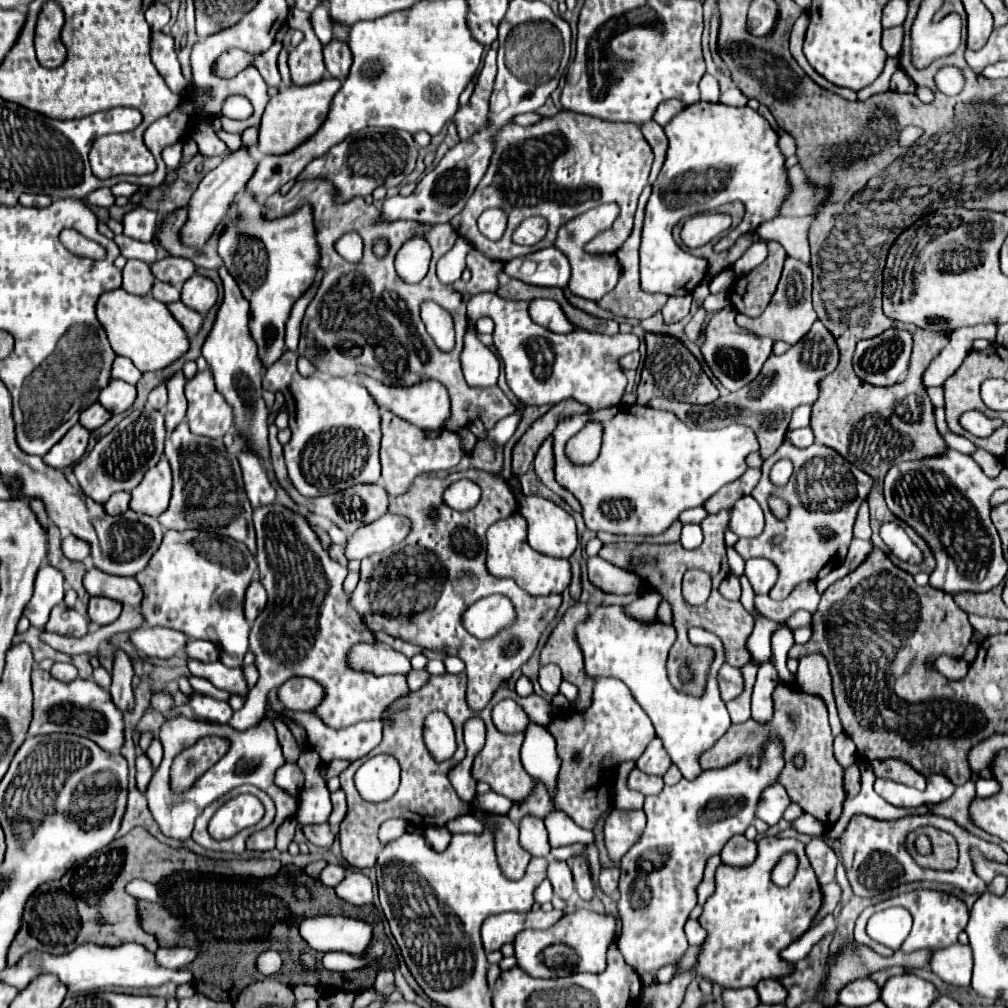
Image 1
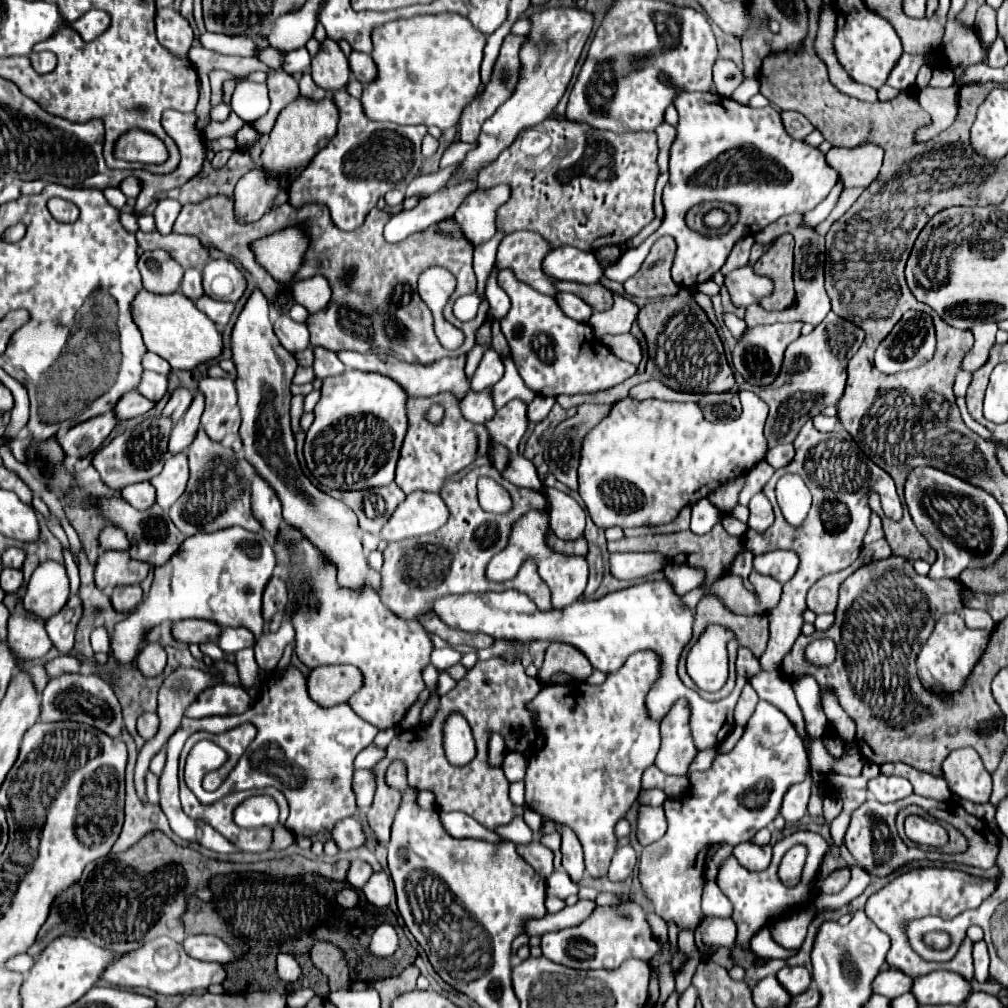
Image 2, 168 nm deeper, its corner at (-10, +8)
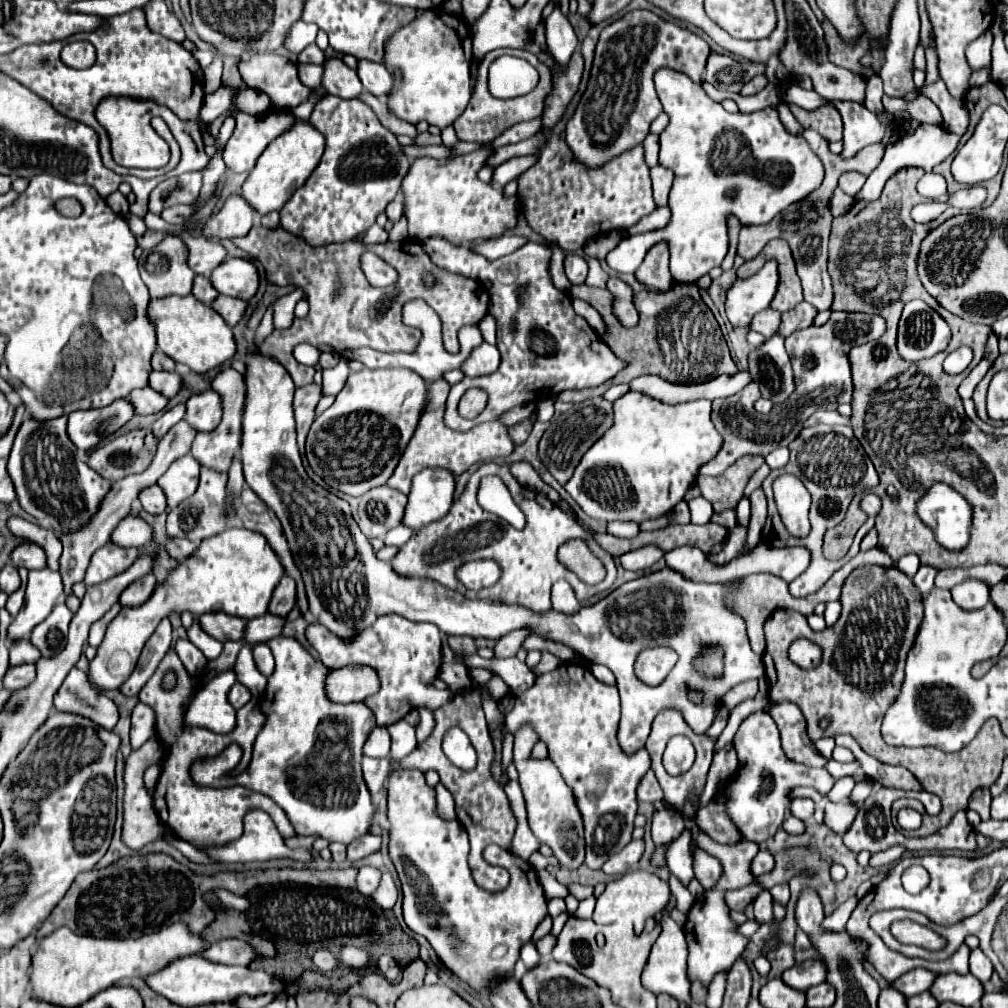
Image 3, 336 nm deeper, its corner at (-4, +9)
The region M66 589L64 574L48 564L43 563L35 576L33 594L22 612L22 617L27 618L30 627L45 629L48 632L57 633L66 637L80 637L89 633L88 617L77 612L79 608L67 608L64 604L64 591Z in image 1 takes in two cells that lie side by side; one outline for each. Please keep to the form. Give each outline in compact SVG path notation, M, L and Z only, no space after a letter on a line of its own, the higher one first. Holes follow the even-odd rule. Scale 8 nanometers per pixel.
M48 562L43 563L35 576L33 594L22 612L30 627L44 629L53 608L64 603L65 589L64 574Z
M64 603L53 608L44 629L66 637L80 637L89 633L88 617L77 612L79 608L67 608Z

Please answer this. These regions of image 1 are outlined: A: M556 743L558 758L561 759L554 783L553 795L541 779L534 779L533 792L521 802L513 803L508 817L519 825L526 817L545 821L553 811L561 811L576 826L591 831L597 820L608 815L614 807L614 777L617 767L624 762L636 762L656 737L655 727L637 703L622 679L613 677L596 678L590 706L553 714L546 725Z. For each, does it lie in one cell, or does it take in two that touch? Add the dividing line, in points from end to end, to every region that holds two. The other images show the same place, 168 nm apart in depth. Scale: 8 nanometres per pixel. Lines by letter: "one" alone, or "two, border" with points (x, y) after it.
A: one

